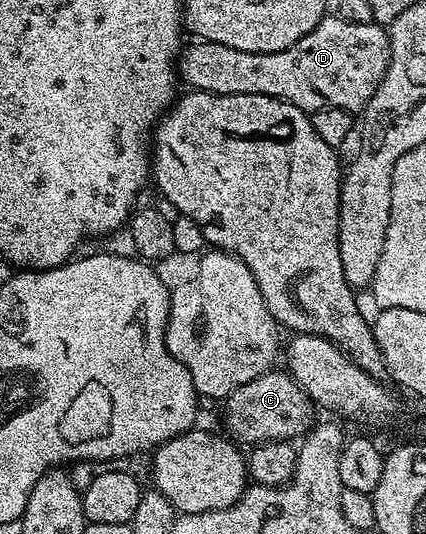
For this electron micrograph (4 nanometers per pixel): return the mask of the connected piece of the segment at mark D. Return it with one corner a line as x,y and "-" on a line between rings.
324,17
312,31
301,37
301,41
297,41
297,45
289,45
289,49
281,49
277,53
249,53
233,49
229,45
217,45
206,41
196,42
196,47
184,46
177,60
178,78
182,82
184,79
188,83
186,85
188,88
197,91
208,91
218,95
237,93
268,95
274,99
284,99
308,113
324,110
326,107
350,113
362,112
387,72
391,60
389,37
387,31
374,21
350,23
343,18

